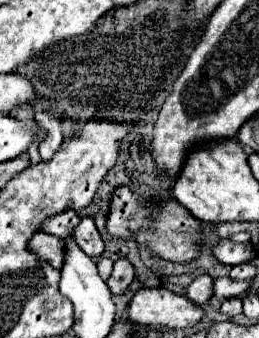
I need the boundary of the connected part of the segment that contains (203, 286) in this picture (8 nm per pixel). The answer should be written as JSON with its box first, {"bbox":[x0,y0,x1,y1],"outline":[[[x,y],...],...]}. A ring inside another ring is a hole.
{"bbox":[188,276,212,304],"outline":[[[198,276],[190,286],[188,286],[188,298],[202,304],[208,298],[212,298],[212,278],[210,276]]]}

